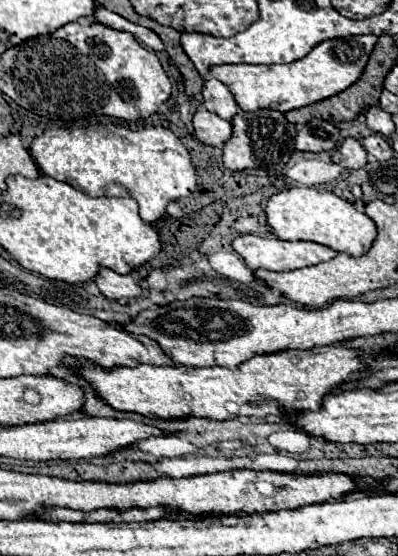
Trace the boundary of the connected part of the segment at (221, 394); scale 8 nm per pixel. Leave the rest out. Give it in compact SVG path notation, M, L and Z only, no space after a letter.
M338 344L332 346L320 346L310 350L282 350L274 354L256 354L238 368L222 368L222 366L210 366L210 368L188 368L188 366L152 366L152 364L138 364L138 366L116 366L116 368L100 368L92 360L76 358L76 356L64 356L64 366L76 374L82 376L96 392L100 400L104 400L110 408L120 412L136 412L140 416L154 416L154 418L212 418L212 420L230 420L236 416L284 416L280 412L280 406L286 410L318 410L322 406L322 398L330 394L338 384L350 380L352 374L364 372L364 364L358 360L358 352L350 348L340 348Z

